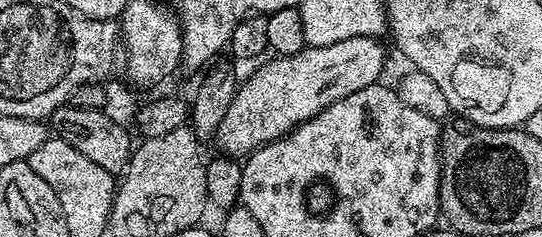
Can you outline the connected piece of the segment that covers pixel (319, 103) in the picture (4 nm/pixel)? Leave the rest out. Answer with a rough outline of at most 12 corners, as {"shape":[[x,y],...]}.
{"shape":[[374,35],[271,57],[213,143],[252,155],[380,82]]}

